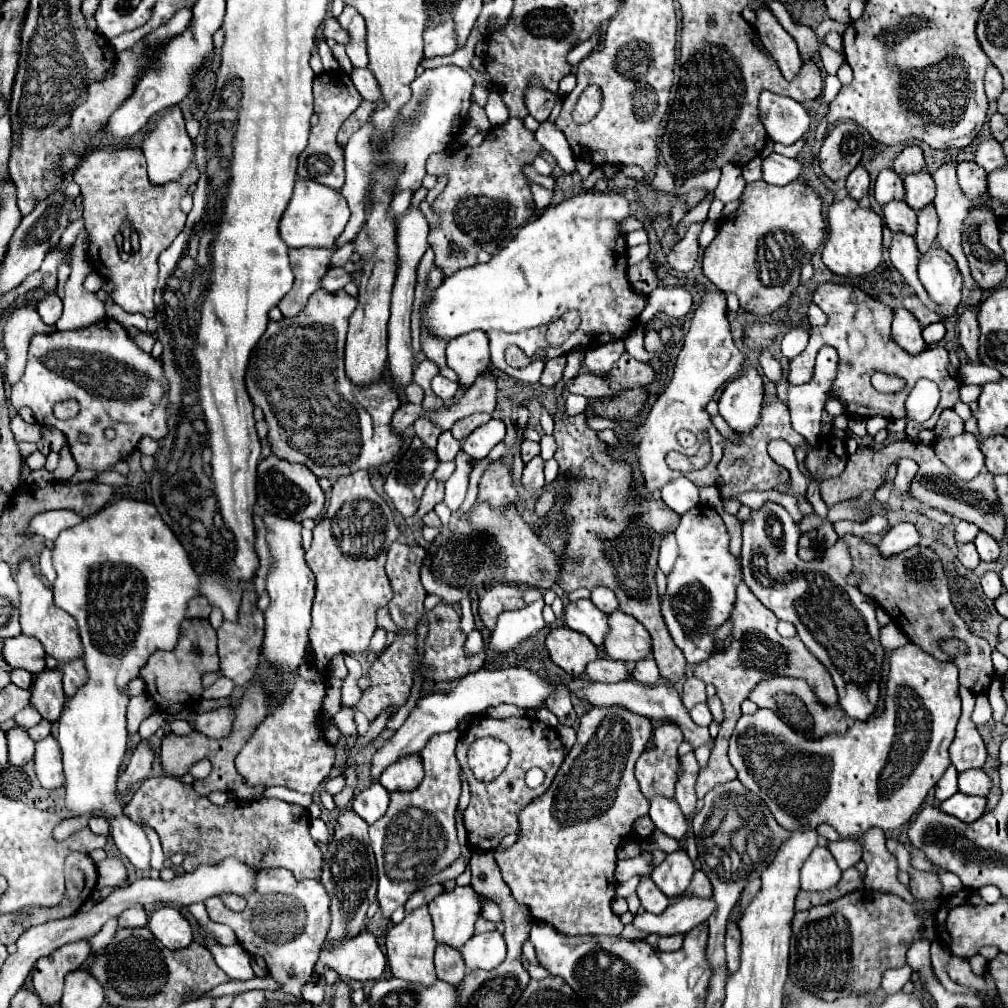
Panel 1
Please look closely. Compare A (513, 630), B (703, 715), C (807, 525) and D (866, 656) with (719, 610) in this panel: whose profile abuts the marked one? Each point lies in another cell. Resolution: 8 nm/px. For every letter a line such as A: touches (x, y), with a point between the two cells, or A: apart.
A: apart
B: apart
C: apart
D: touches (740, 569)

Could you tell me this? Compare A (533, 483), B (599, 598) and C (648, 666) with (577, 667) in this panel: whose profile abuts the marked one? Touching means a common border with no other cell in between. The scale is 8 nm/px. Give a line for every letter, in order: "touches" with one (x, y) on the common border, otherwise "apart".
A: apart
B: apart
C: apart

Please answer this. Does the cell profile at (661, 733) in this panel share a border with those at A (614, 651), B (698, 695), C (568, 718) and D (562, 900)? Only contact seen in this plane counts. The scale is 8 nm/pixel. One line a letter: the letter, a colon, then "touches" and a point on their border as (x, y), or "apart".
A: apart
B: apart
C: apart
D: touches (636, 778)

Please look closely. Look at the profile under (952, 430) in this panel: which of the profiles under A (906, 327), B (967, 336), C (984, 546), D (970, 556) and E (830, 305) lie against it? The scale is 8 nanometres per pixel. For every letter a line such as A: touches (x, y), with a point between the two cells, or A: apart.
A: apart
B: apart
C: apart
D: apart
E: touches (939, 415)

